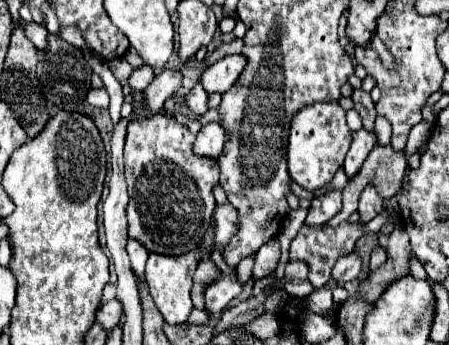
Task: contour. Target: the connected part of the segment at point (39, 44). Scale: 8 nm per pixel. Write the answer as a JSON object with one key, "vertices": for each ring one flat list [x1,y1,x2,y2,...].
{"vertices":[[19,21,19,25,21,25,21,29,25,31,25,35,29,37,29,41,41,51,41,49,45,49,45,45,47,45,47,29,45,29,45,25,37,25,37,23,25,23,25,21]]}

